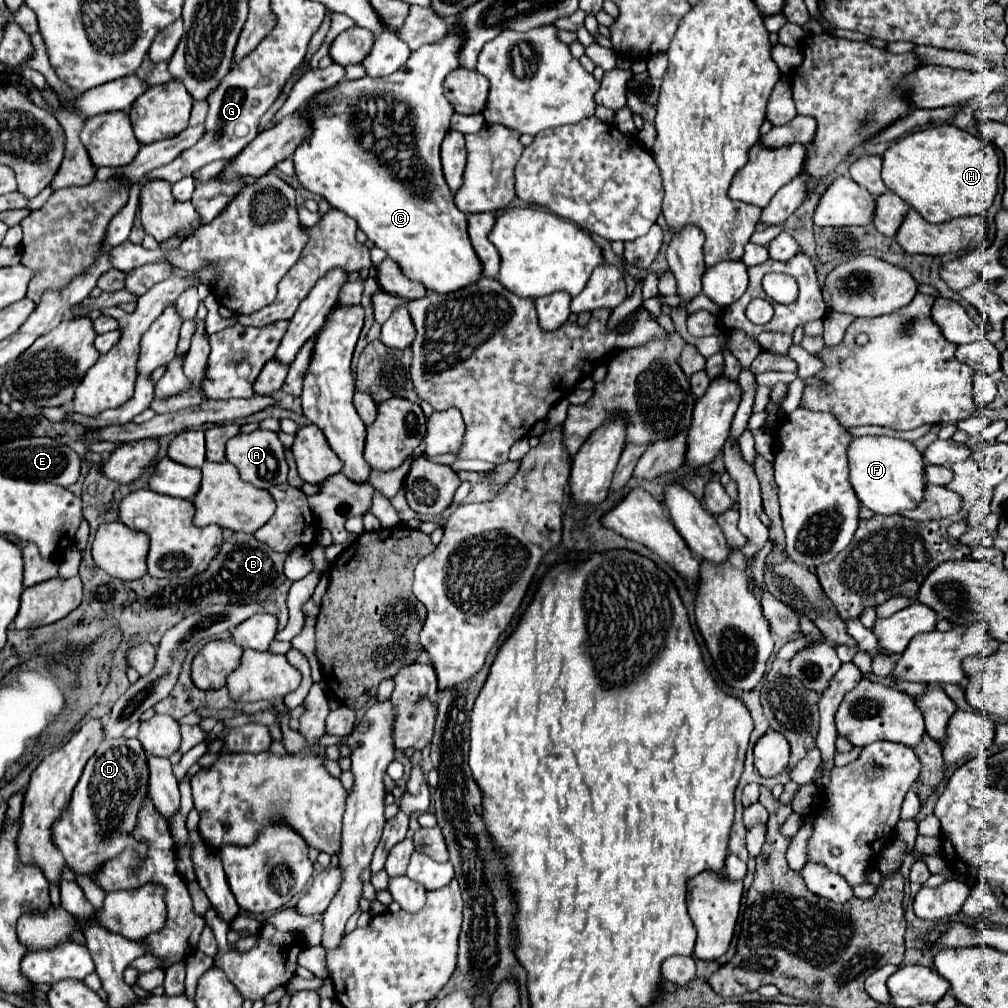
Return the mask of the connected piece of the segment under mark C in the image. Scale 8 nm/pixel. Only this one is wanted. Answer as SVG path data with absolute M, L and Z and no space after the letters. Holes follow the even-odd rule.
M449 28L447 36L437 44L421 46L409 56L403 68L387 78L361 78L353 82L339 82L327 92L309 100L309 104L325 102L325 112L313 116L313 134L293 154L297 180L311 192L323 196L333 208L355 218L367 238L395 260L401 272L431 292L457 292L481 280L481 262L477 260L467 236L467 216L455 206L439 160L439 146L449 130L453 108L443 94L443 78L459 66L457 52L461 36ZM357 102L371 102L373 110L361 110L357 116Z

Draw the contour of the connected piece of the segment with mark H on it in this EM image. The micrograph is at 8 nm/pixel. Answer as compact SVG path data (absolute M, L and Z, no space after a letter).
M943 124L913 132L883 154L883 182L927 222L941 224L959 216L985 214L997 194L999 158L995 148L957 126Z

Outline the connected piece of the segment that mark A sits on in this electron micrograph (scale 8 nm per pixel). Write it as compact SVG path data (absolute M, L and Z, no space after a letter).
M255 430L251 434L237 434L227 442L227 460L235 464L239 470L241 480L257 486L269 488L273 484L283 484L287 480L287 462L283 456L283 444L279 442L275 432L269 430Z

